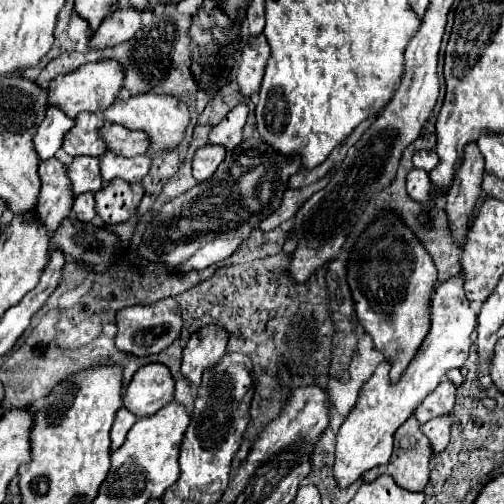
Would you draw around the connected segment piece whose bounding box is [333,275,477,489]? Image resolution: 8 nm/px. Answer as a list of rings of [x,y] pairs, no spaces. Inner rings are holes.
[[[461,275],[451,277],[439,285],[431,297],[431,327],[415,357],[409,361],[407,369],[397,383],[391,383],[389,371],[391,361],[385,359],[375,373],[363,385],[353,411],[347,415],[343,425],[337,431],[335,445],[335,465],[333,477],[339,487],[349,487],[365,471],[385,465],[393,451],[395,431],[413,415],[415,407],[441,383],[445,373],[453,367],[463,367],[473,343],[473,331],[477,325],[477,313],[471,309],[471,303],[465,297]]]

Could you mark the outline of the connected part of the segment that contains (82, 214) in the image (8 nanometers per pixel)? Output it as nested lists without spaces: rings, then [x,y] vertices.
[[[85,193],[85,195],[79,195],[73,203],[73,217],[87,223],[87,221],[93,221],[93,217],[97,215],[95,211],[95,199],[93,199],[93,193]]]

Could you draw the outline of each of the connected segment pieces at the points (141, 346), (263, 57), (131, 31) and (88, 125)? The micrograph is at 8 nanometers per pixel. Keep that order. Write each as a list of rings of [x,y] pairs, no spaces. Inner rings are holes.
[[[161,299],[153,305],[133,305],[117,313],[117,337],[115,343],[121,351],[137,355],[137,357],[147,357],[161,353],[167,349],[175,339],[181,335],[181,309],[177,307],[175,299]]]
[[[265,35],[249,37],[241,53],[241,63],[237,67],[237,85],[243,97],[251,97],[253,93],[259,91],[267,59],[269,59],[269,45]]]
[[[133,7],[115,9],[103,19],[101,27],[89,39],[89,47],[103,49],[103,47],[113,47],[117,43],[129,41],[135,35],[135,31],[141,27],[141,13],[143,11],[137,11]]]
[[[81,113],[77,115],[77,125],[73,131],[65,135],[63,149],[71,157],[77,155],[91,155],[91,157],[103,157],[107,151],[105,141],[99,137],[99,129],[103,127],[105,119],[99,113]]]

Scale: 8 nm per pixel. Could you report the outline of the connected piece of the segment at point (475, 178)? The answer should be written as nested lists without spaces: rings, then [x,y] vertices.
[[[477,143],[465,147],[463,163],[457,169],[451,189],[447,193],[447,213],[451,221],[451,231],[455,241],[461,245],[465,241],[469,215],[481,197],[481,179],[483,179],[483,159]]]

